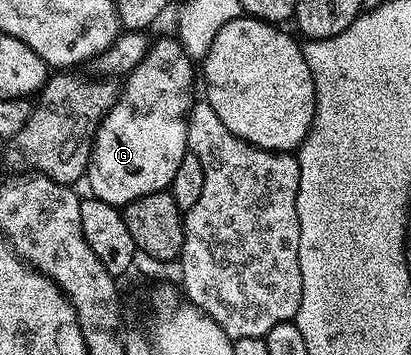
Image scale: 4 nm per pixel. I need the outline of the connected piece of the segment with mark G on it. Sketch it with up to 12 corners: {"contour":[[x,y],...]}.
{"contour":[[150,44],[101,118],[92,196],[168,190],[189,144],[194,62]]}

